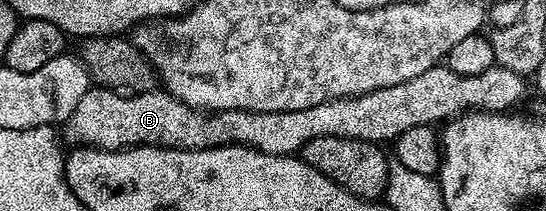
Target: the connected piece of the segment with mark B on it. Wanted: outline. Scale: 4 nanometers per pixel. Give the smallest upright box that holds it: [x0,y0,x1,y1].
[65,65,528,155]

